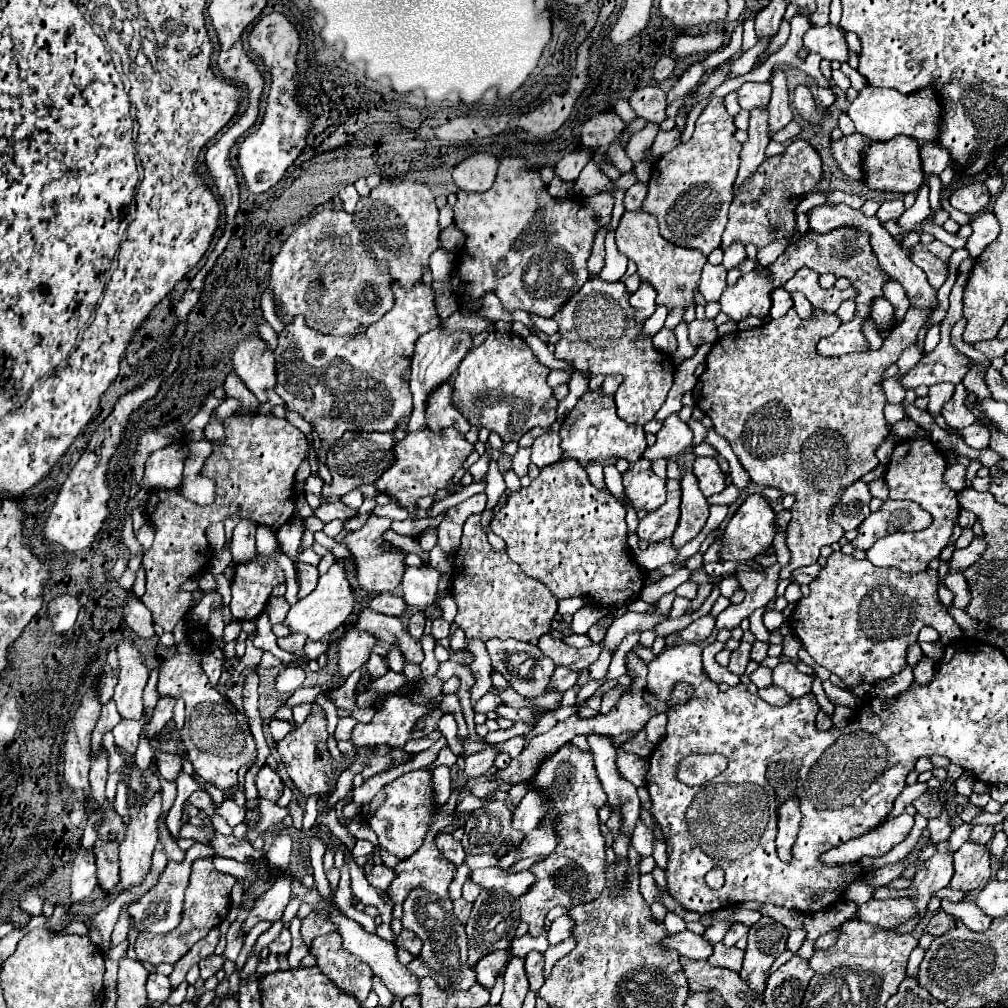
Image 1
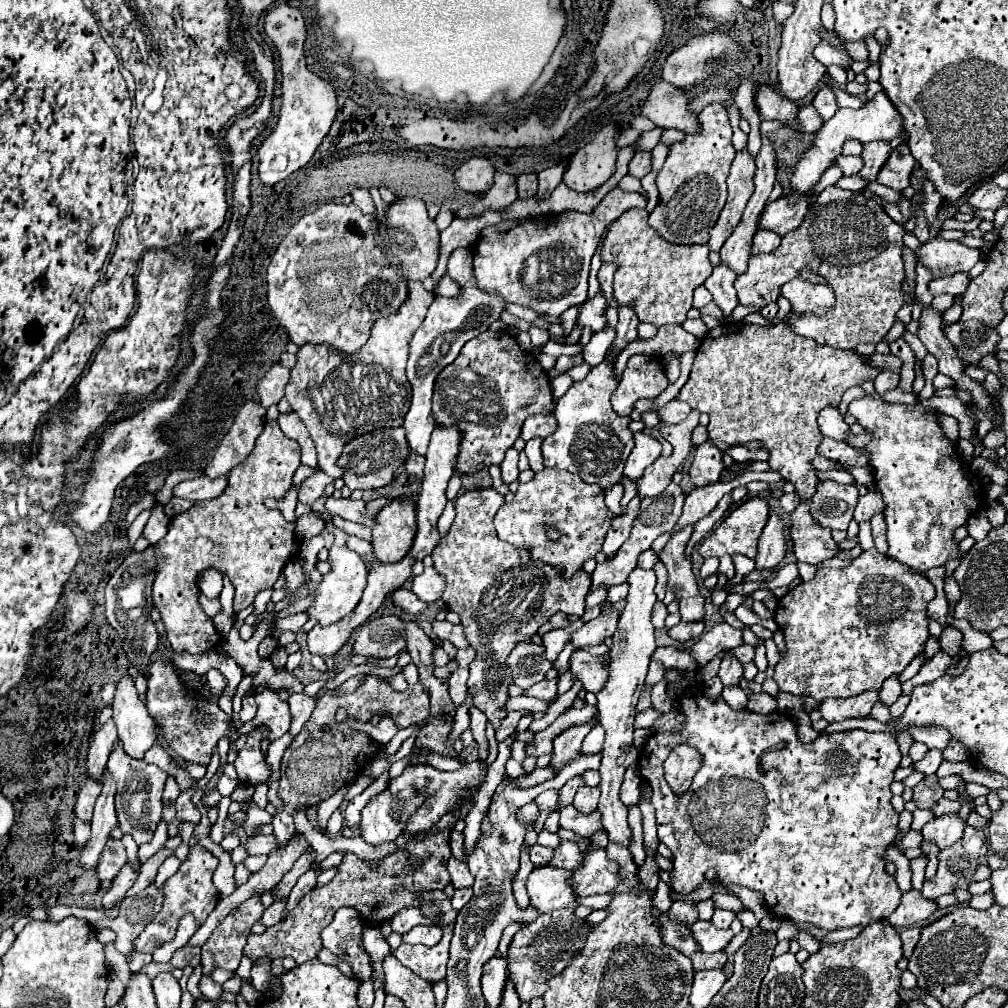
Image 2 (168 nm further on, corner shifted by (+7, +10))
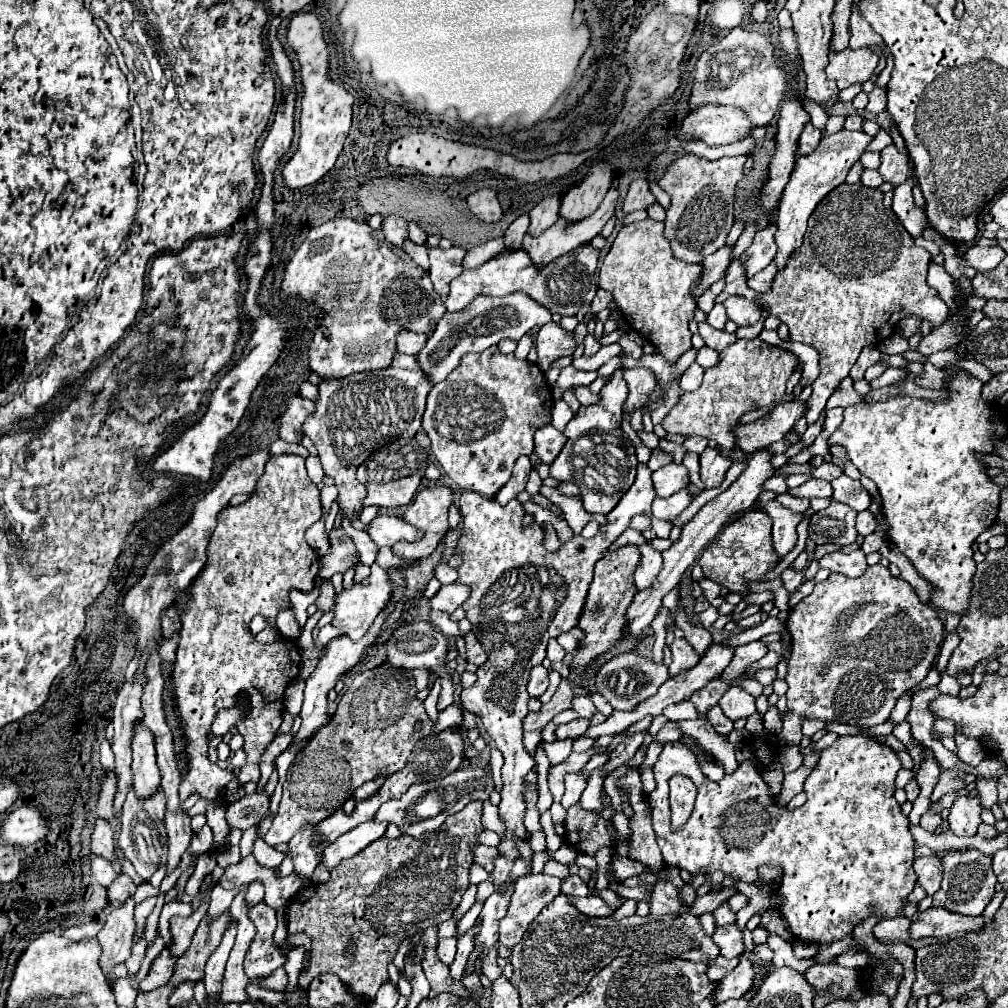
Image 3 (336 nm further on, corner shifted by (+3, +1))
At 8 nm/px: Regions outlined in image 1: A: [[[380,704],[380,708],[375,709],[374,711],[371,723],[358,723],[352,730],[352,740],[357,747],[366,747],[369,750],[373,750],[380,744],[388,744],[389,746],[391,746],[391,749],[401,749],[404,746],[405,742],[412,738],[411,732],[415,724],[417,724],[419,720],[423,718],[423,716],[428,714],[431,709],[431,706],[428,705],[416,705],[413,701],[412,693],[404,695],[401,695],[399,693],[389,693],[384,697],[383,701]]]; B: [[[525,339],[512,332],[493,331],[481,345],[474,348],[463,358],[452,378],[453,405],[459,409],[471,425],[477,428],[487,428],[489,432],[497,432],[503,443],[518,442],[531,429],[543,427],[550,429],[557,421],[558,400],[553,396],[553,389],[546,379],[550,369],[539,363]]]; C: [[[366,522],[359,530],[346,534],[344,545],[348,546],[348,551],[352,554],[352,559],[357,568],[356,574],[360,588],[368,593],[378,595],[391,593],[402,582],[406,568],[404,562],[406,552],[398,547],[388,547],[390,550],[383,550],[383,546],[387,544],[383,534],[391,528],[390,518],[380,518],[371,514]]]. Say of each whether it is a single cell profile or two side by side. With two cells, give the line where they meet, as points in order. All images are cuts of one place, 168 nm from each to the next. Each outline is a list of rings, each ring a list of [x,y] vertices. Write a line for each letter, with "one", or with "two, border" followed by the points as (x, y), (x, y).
A: one
B: one
C: one

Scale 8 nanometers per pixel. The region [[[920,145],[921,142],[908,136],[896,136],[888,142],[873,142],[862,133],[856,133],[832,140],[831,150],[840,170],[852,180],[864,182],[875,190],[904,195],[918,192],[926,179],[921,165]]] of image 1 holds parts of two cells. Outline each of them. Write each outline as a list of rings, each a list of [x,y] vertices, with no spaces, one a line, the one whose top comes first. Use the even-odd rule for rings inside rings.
[[[862,133],[844,136],[840,140],[831,142],[832,155],[837,161],[840,170],[852,180],[864,182],[863,159],[864,152],[869,148],[870,140]]]
[[[896,136],[888,142],[870,141],[869,148],[864,152],[864,183],[869,188],[887,193],[904,195],[918,192],[926,179],[921,165],[920,145],[921,142],[908,136]]]

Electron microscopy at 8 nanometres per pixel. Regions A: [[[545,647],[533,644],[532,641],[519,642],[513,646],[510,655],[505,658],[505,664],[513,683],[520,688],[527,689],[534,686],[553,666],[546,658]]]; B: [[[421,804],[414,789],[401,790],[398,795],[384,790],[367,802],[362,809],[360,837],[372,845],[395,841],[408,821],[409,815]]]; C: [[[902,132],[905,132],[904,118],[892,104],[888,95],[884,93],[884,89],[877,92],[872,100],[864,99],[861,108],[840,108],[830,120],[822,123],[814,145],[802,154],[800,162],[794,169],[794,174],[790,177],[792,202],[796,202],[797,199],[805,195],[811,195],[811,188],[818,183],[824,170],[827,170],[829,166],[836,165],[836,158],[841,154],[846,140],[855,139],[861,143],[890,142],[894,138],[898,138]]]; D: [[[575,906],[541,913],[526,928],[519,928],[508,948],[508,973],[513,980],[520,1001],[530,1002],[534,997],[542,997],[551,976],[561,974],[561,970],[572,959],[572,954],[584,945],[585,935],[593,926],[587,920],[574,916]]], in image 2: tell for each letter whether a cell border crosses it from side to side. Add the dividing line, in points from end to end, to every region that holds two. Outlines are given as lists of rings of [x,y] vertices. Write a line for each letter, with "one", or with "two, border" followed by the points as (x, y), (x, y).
A: one
B: one
C: one
D: one

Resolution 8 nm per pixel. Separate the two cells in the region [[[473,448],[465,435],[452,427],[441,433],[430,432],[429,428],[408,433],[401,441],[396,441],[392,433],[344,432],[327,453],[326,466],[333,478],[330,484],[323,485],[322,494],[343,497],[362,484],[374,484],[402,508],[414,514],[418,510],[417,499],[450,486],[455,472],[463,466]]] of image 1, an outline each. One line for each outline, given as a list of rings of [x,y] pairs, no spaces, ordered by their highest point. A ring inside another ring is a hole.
[[[452,427],[444,429],[441,433],[430,432],[429,428],[408,433],[404,435],[404,439],[396,441],[394,449],[396,460],[380,475],[380,478],[374,481],[374,485],[402,508],[414,514],[418,510],[417,499],[435,494],[438,490],[450,486],[455,472],[463,466],[473,448],[473,444],[465,439],[465,435]]]
[[[344,432],[341,439],[332,445],[326,456],[326,466],[331,471],[332,481],[322,488],[324,496],[343,497],[362,484],[374,484],[394,464],[396,438],[384,432]]]

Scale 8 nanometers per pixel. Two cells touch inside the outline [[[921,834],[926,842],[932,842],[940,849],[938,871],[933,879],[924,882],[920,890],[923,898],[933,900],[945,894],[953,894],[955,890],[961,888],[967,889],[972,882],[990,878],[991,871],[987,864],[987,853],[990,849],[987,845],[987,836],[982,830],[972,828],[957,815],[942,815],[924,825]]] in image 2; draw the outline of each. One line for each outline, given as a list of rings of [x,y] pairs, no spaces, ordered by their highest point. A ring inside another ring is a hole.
[[[942,815],[924,825],[921,834],[926,842],[936,844],[942,851],[962,839],[967,825],[968,822],[961,820],[957,815]]]
[[[970,825],[965,826],[962,839],[938,854],[938,871],[936,871],[933,879],[924,882],[920,890],[923,898],[933,900],[945,894],[953,894],[955,890],[961,888],[967,889],[972,882],[988,880],[991,875],[987,864],[987,853],[989,852],[985,833],[982,830],[972,828]]]

